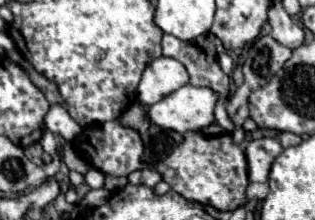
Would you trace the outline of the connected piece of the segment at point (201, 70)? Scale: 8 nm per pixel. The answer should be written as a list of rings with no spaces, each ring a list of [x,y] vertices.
[[[208,32],[208,34],[202,34],[192,41],[178,40],[178,38],[170,36],[170,34],[164,34],[162,36],[162,54],[170,56],[170,58],[176,58],[178,62],[184,64],[184,68],[190,74],[190,84],[192,86],[204,86],[204,88],[210,88],[210,90],[214,90],[218,94],[218,102],[216,102],[216,108],[214,108],[214,118],[226,132],[232,132],[234,126],[232,126],[232,122],[230,122],[230,118],[226,114],[226,102],[230,98],[230,76],[224,74],[220,64],[218,64],[216,46],[214,46],[214,34]]]

